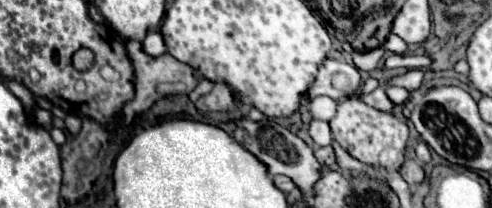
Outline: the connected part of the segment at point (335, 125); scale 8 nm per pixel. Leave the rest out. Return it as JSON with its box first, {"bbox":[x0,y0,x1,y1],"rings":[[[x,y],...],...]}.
{"bbox":[329,98,408,170],"rings":[[[348,98],[338,103],[337,113],[329,122],[332,137],[360,162],[380,164],[388,170],[398,170],[404,162],[404,148],[408,140],[408,126],[392,114],[370,108],[361,99]]]}

